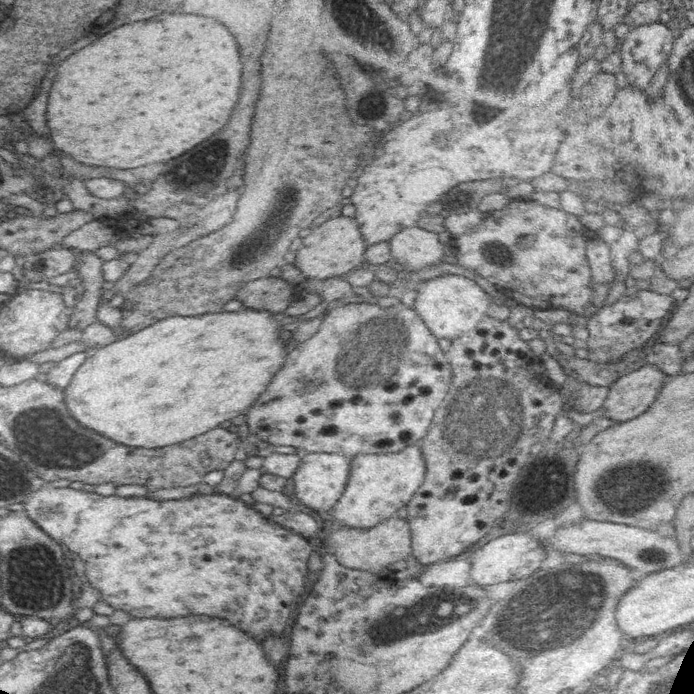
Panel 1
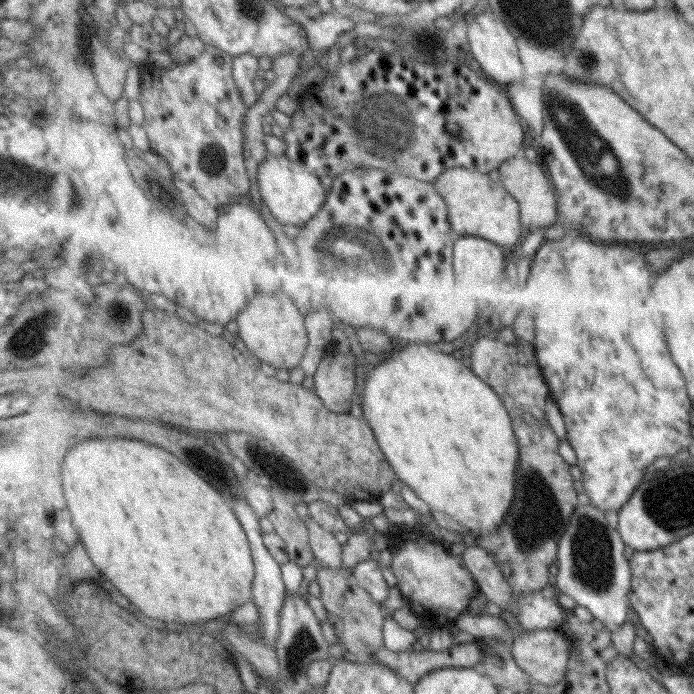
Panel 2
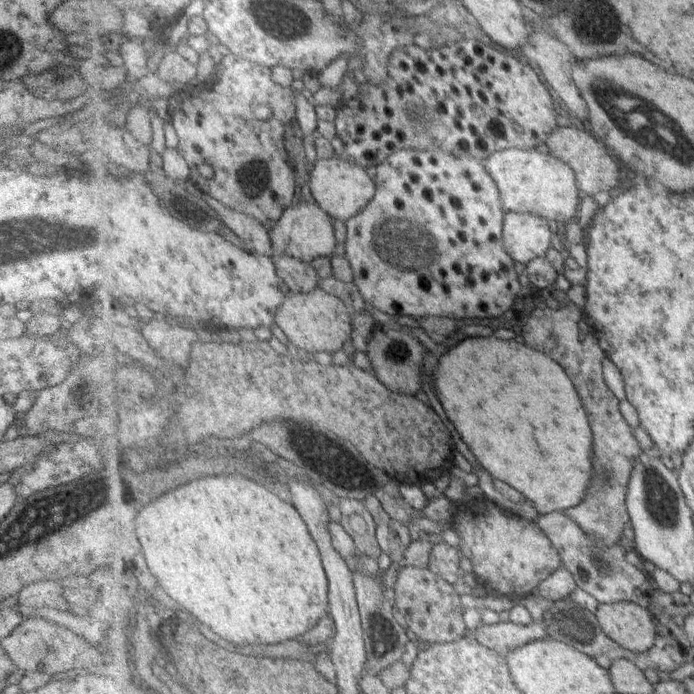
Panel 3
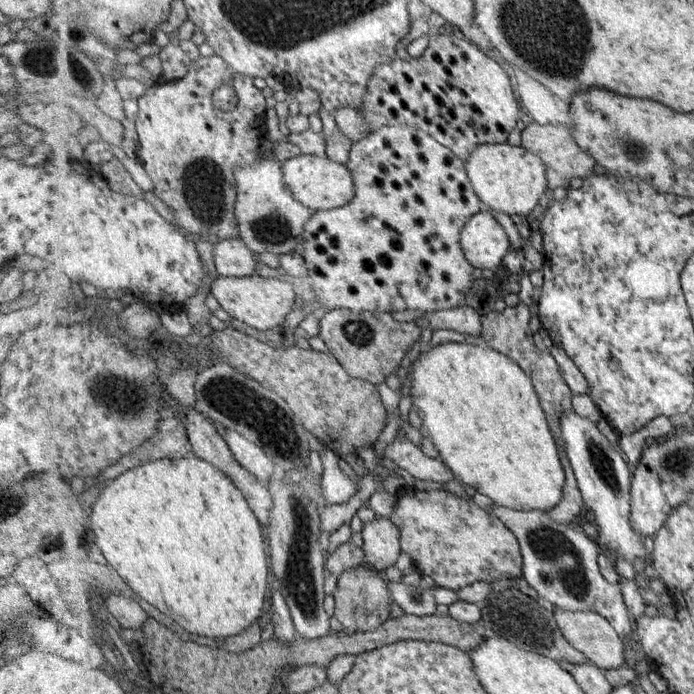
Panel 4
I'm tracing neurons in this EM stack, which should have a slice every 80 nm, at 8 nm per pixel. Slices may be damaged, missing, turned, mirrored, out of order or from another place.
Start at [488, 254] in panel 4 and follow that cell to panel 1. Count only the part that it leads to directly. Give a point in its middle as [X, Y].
[320, 478]

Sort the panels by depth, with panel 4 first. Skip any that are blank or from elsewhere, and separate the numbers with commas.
4, 3, 2, 1

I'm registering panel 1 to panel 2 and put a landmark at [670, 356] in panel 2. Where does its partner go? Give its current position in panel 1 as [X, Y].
[182, 621]

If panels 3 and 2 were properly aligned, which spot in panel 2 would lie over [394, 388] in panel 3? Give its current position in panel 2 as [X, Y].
[334, 405]

